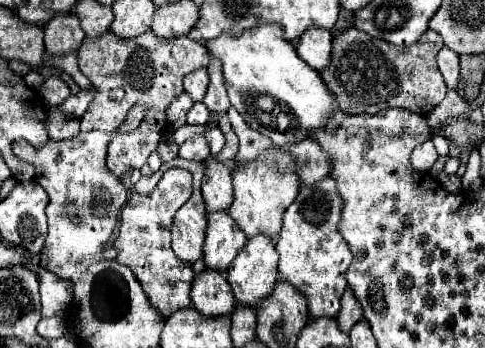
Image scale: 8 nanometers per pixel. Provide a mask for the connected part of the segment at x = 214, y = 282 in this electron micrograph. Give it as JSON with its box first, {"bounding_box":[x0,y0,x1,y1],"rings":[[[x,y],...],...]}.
{"bounding_box":[191,269,235,317],"rings":[[[205,269],[199,273],[191,287],[191,301],[203,317],[223,317],[235,309],[235,297],[221,271]]]}

